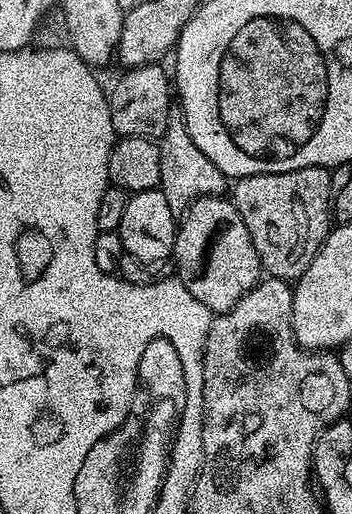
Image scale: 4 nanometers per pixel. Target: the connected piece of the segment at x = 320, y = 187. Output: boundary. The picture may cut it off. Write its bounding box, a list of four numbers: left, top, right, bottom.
[230,168,330,282]

